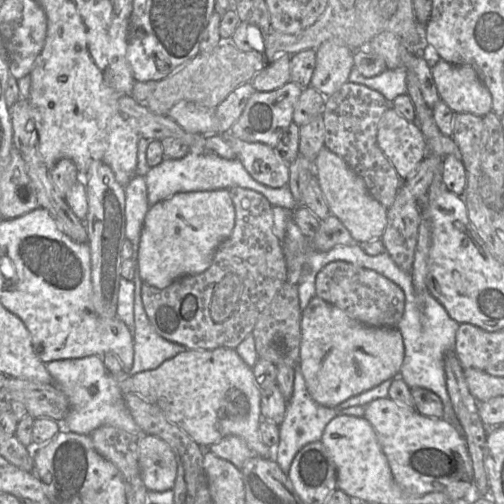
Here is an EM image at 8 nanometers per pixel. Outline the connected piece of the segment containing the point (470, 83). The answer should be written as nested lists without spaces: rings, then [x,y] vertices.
[[[440,59],[431,70],[440,100],[454,113],[483,117],[492,111],[491,94],[472,67]]]

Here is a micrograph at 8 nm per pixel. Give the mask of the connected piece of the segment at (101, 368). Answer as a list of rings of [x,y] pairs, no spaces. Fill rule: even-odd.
[[[91,355],[83,358],[53,360],[45,363],[46,369],[54,380],[55,385],[66,395],[69,410],[63,419],[63,426],[69,431],[82,435],[90,435],[101,426],[114,426],[141,437],[150,435],[142,432],[131,416],[124,394],[117,380],[103,364],[102,357]],[[95,385],[97,393],[91,395],[89,387]]]

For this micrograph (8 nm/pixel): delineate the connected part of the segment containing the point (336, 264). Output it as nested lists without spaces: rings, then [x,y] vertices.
[[[333,261],[324,266],[315,280],[316,296],[340,308],[358,322],[385,328],[398,328],[405,308],[403,290],[381,274],[345,261]]]

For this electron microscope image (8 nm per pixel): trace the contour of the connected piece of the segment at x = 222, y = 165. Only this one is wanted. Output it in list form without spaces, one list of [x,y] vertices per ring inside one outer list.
[[[188,152],[180,159],[164,158],[159,165],[150,168],[144,177],[149,207],[176,193],[230,189],[231,187],[251,189],[262,194],[272,206],[280,206],[288,211],[293,211],[298,206],[288,186],[281,188],[264,186],[249,175],[237,158],[225,159],[212,152],[204,154]]]

